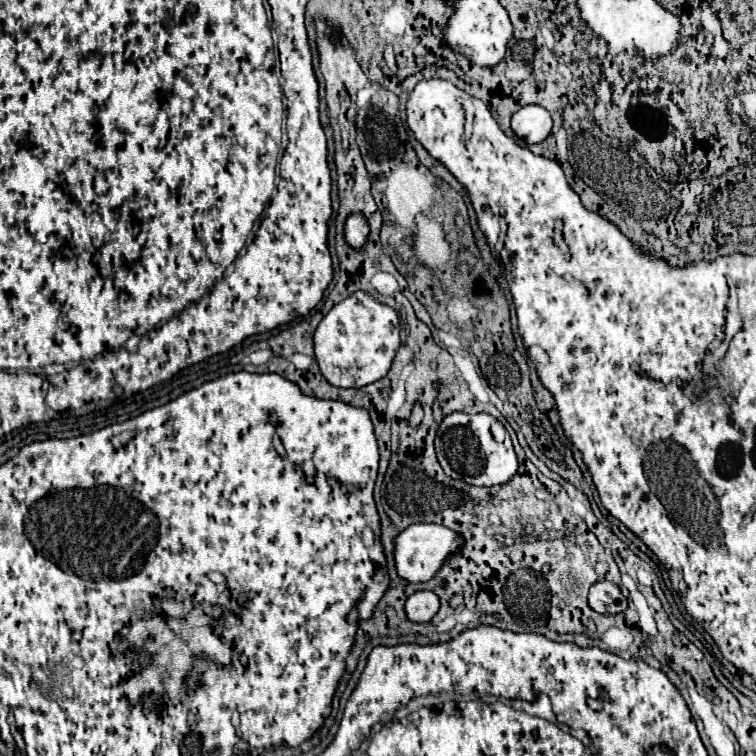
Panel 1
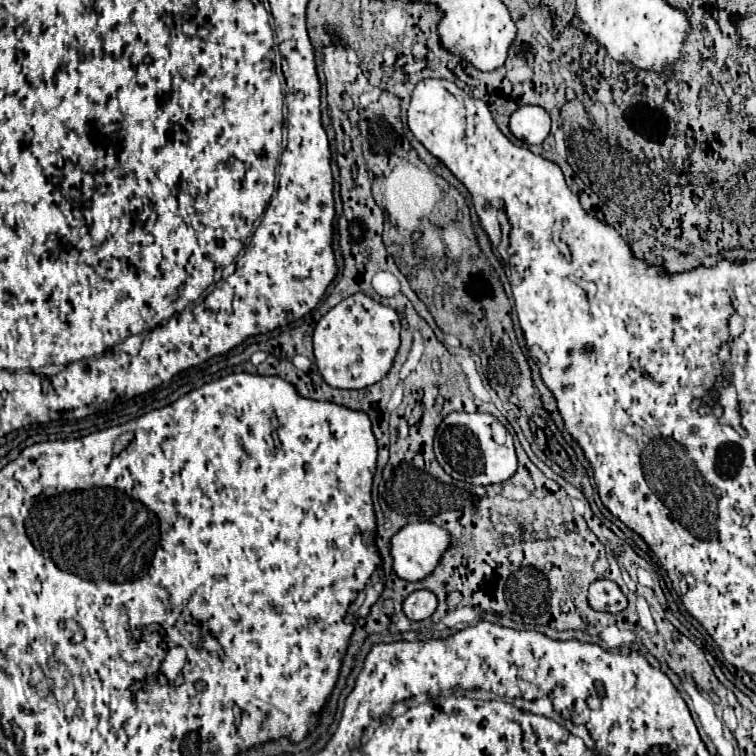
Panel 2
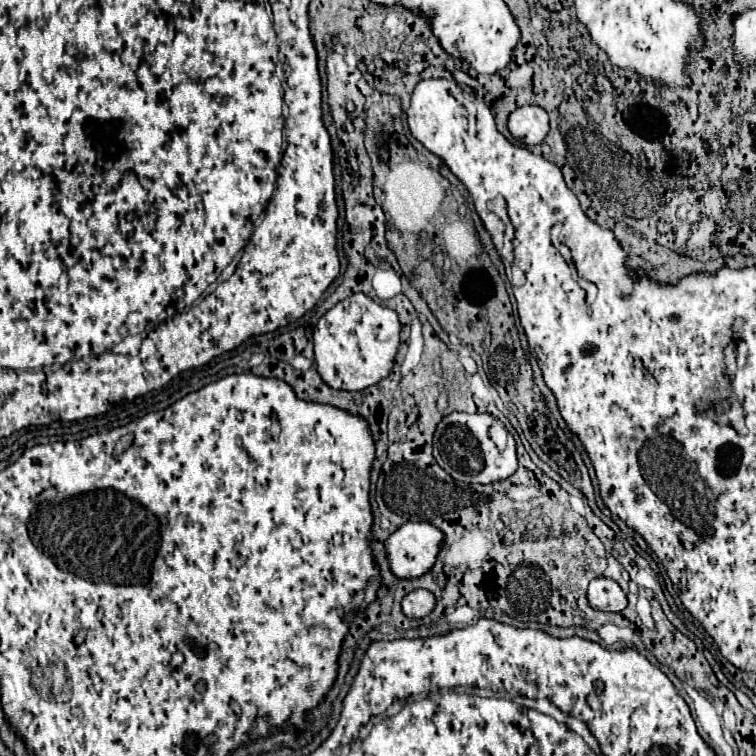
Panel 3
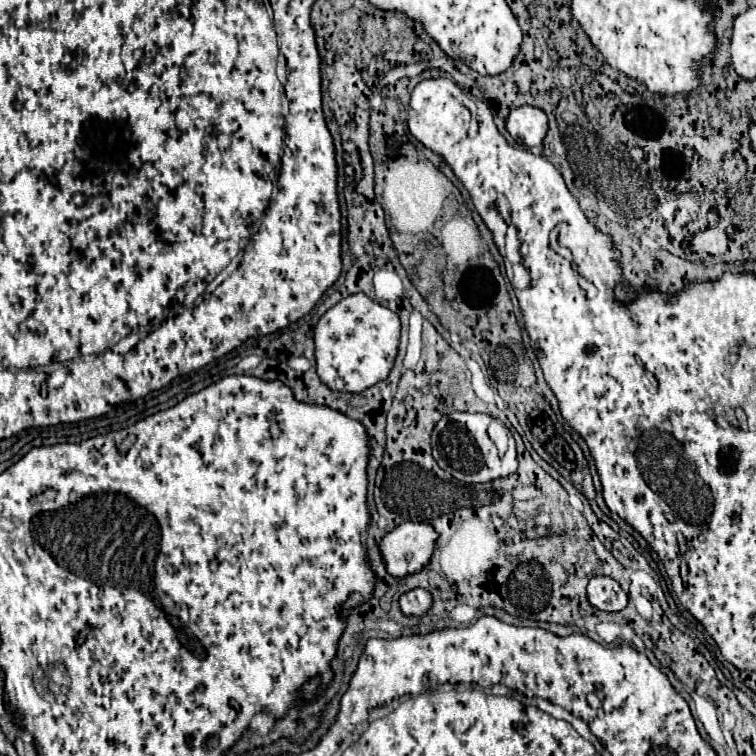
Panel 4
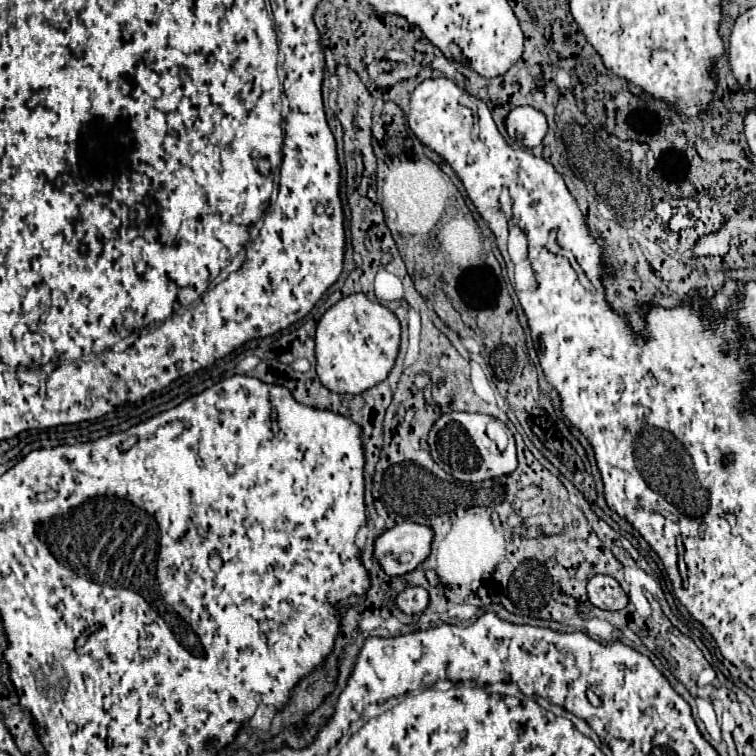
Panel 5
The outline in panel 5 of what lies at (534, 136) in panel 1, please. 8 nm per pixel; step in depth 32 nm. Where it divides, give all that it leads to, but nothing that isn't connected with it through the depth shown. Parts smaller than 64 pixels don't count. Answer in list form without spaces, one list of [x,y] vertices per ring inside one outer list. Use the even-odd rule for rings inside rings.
[[[520,106],[508,114],[506,130],[510,138],[520,140],[528,148],[534,148],[546,136],[548,124],[546,124],[546,116],[540,110],[532,106]]]

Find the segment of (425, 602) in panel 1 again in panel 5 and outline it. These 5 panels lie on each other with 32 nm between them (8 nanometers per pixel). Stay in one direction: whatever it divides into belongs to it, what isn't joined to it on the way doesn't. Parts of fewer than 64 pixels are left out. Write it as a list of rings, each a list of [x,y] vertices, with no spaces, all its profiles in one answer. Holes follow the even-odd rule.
[[[406,588],[396,598],[396,604],[404,614],[422,614],[430,604],[430,596],[424,588]]]

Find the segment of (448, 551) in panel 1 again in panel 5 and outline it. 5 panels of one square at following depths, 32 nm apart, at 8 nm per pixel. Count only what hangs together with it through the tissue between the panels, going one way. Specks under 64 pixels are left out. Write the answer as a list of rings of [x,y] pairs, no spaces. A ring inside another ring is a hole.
[[[400,522],[376,540],[374,554],[388,576],[404,576],[430,556],[432,540],[434,532],[430,526]]]

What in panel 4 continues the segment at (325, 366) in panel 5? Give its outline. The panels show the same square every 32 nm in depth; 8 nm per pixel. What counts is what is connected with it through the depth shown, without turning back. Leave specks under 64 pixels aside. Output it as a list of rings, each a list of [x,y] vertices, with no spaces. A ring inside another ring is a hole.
[[[352,294],[332,306],[314,328],[316,370],[320,380],[338,392],[362,392],[384,380],[398,352],[400,320],[390,308],[370,300],[366,294]]]

